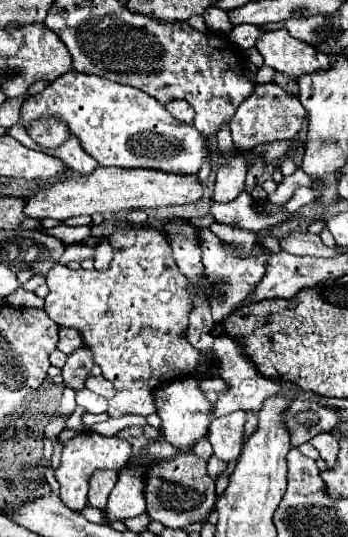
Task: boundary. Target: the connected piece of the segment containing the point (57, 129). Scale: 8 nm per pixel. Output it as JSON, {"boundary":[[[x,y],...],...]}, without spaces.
{"boundary":[[[40,121],[40,125],[32,125],[32,129],[28,129],[28,135],[34,139],[34,143],[46,149],[56,149],[70,137],[64,125],[44,125],[44,121]]]}

